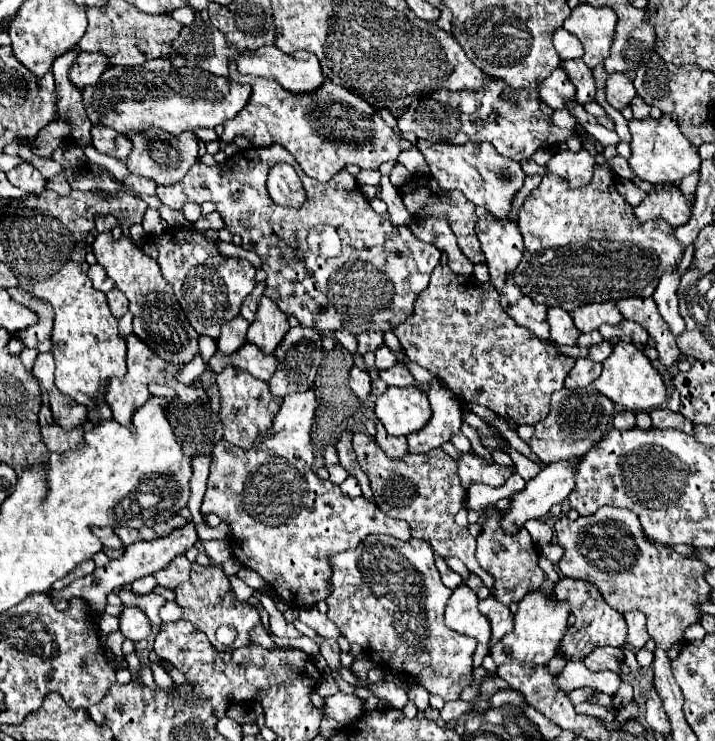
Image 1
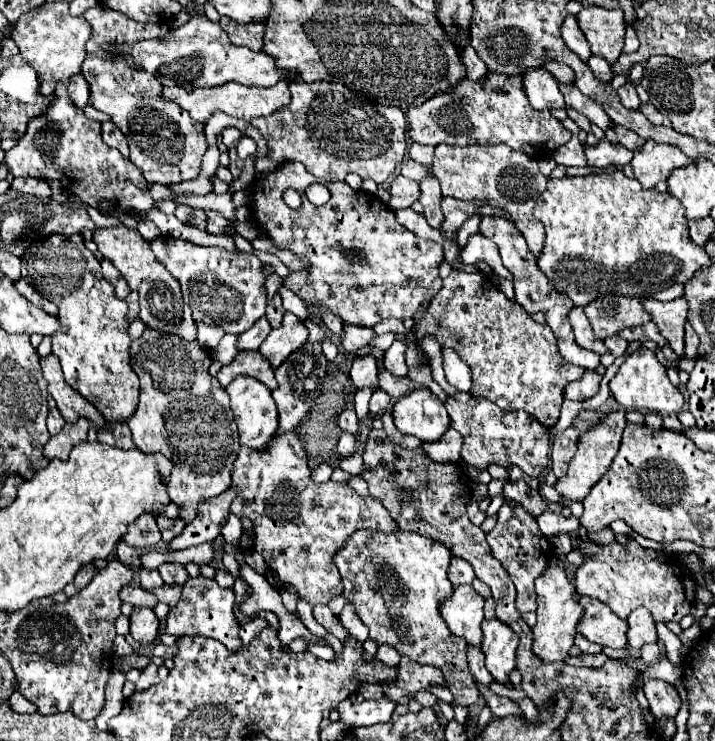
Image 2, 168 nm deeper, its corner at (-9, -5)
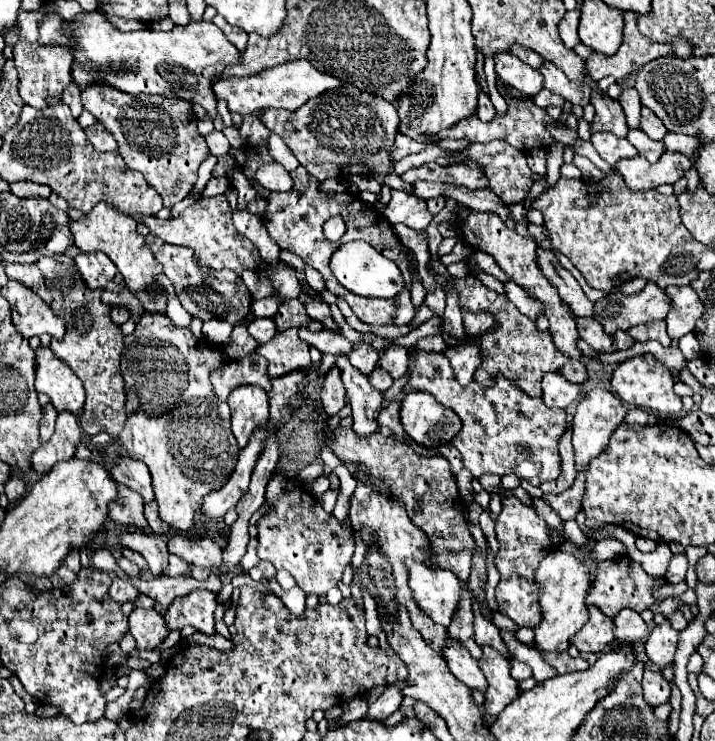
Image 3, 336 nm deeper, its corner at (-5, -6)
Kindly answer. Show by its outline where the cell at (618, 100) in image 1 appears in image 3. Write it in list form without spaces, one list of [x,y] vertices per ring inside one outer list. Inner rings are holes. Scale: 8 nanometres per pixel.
[[[625,87],[621,97],[619,97],[619,103],[625,111],[625,117],[627,117],[627,125],[631,129],[637,129],[639,127],[639,119],[641,119],[641,101],[639,101],[639,93],[635,87]]]

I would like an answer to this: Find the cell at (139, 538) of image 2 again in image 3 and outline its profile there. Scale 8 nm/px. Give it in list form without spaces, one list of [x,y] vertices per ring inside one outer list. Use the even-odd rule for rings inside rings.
[[[117,485],[119,493],[117,499],[111,501],[109,505],[109,517],[117,523],[117,525],[125,525],[125,527],[139,527],[139,529],[149,529],[147,519],[143,515],[143,499],[139,493],[131,491],[125,485]]]

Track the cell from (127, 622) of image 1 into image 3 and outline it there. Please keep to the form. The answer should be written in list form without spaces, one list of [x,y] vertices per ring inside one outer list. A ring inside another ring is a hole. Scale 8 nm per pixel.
[[[135,607],[129,615],[129,631],[137,641],[139,649],[155,649],[169,635],[167,623],[157,609]]]

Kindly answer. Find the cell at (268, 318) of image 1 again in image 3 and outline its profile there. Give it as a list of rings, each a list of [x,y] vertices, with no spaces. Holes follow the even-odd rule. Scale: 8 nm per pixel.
[[[297,327],[277,333],[271,341],[257,349],[269,361],[269,377],[283,377],[293,371],[307,371],[311,367],[309,345],[299,339]]]

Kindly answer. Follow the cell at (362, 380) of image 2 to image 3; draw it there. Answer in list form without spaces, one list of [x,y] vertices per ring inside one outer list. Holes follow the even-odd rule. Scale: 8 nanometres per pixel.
[[[359,341],[353,345],[353,349],[349,351],[349,361],[353,367],[357,367],[363,375],[369,375],[375,365],[377,365],[377,359],[379,359],[379,353],[375,351],[373,345],[365,343],[365,341]]]

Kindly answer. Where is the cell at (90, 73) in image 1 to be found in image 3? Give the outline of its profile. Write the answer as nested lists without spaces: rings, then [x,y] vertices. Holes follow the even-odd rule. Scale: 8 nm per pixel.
[[[71,83],[71,85],[67,85],[67,89],[63,91],[63,95],[61,95],[61,101],[71,109],[71,115],[77,119],[79,115],[81,115],[81,111],[83,111],[83,105],[81,105],[81,97],[79,97],[79,87],[75,85],[75,83]]]

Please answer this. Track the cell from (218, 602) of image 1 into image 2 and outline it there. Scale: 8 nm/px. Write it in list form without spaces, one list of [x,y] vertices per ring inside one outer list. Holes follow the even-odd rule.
[[[203,574],[189,578],[183,586],[181,600],[177,602],[175,608],[171,608],[167,616],[165,632],[175,636],[195,636],[195,634],[207,636],[223,642],[231,652],[235,652],[241,648],[241,638],[239,638],[241,624],[235,616],[233,604],[235,604],[235,592],[231,588],[221,588],[215,582],[215,578],[205,578]]]

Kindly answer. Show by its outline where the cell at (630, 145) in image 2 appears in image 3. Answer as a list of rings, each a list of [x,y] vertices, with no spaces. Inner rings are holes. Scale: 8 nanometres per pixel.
[[[629,129],[627,139],[639,149],[639,153],[649,161],[655,163],[663,153],[667,153],[667,147],[663,147],[663,141],[653,141],[649,139],[641,129]]]

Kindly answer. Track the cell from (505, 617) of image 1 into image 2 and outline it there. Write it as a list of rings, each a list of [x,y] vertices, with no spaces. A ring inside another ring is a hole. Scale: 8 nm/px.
[[[483,620],[483,654],[485,654],[485,666],[491,672],[491,676],[505,684],[509,678],[509,672],[515,668],[515,652],[519,644],[519,636],[507,628],[507,624],[501,624],[501,620]]]

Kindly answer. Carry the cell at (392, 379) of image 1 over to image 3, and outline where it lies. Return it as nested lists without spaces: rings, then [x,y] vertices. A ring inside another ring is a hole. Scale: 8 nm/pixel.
[[[381,367],[373,369],[373,371],[367,375],[367,379],[369,379],[369,383],[371,383],[375,389],[379,389],[379,391],[389,389],[389,387],[391,387],[391,383],[393,383],[391,375],[387,375],[387,373],[385,373],[385,369],[381,369]]]

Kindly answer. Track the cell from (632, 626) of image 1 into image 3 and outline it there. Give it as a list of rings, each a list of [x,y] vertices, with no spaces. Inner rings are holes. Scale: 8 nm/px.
[[[621,609],[613,617],[613,633],[619,643],[637,643],[647,635],[647,625],[639,613],[631,609]]]

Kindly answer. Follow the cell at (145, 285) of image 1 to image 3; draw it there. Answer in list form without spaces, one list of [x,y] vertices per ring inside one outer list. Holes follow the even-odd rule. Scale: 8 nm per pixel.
[[[107,203],[95,205],[91,213],[81,219],[71,219],[71,233],[75,245],[81,251],[103,251],[125,277],[125,285],[139,297],[147,313],[165,313],[165,291],[153,281],[155,273],[161,273],[161,265],[153,259],[151,249],[145,245],[145,237],[137,233],[137,221],[125,213],[117,213]]]

